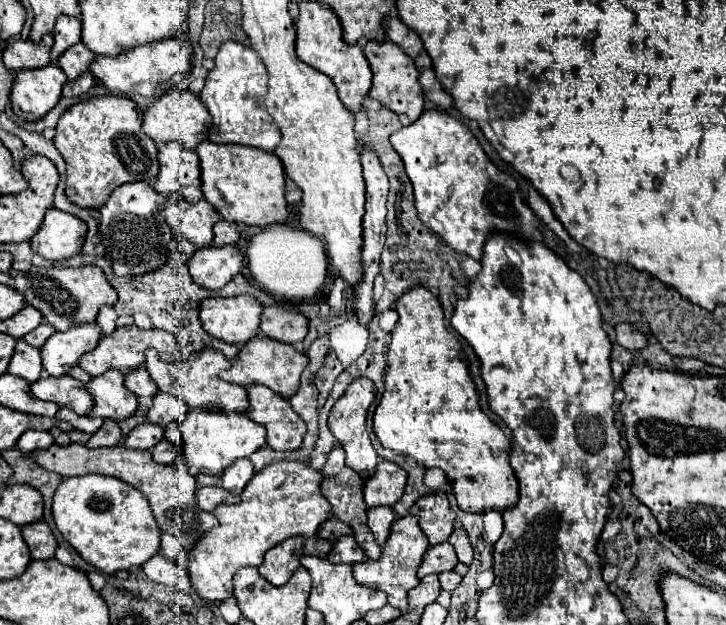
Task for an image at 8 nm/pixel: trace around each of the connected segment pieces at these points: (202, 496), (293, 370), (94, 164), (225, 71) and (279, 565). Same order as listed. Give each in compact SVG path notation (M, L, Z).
M200 487L196 491L196 503L204 511L214 511L222 503L236 503L236 501L232 501L230 493L226 493L222 487Z
M258 335L258 337L254 337L248 343L242 345L242 349L238 351L238 357L232 363L232 367L222 371L220 377L228 383L236 383L236 385L242 385L242 387L262 383L262 385L270 387L274 393L278 393L280 397L288 399L298 391L300 375L302 375L306 365L308 365L308 357L302 351L298 351L294 345L278 343L274 339Z
M102 95L68 107L58 119L54 145L66 161L66 195L80 207L100 209L118 185L128 181L152 183L158 173L156 143L150 141L148 135L142 131L142 109L128 97Z
M224 41L214 59L214 69L206 75L206 85L200 91L200 99L212 115L212 127L208 141L214 143L238 143L272 153L280 143L280 129L264 109L262 95L266 93L266 69L258 55L236 41Z
M280 543L264 555L264 563L258 567L258 571L272 585L286 585L294 573L288 571L288 567L296 567L296 565L284 565L284 543Z

